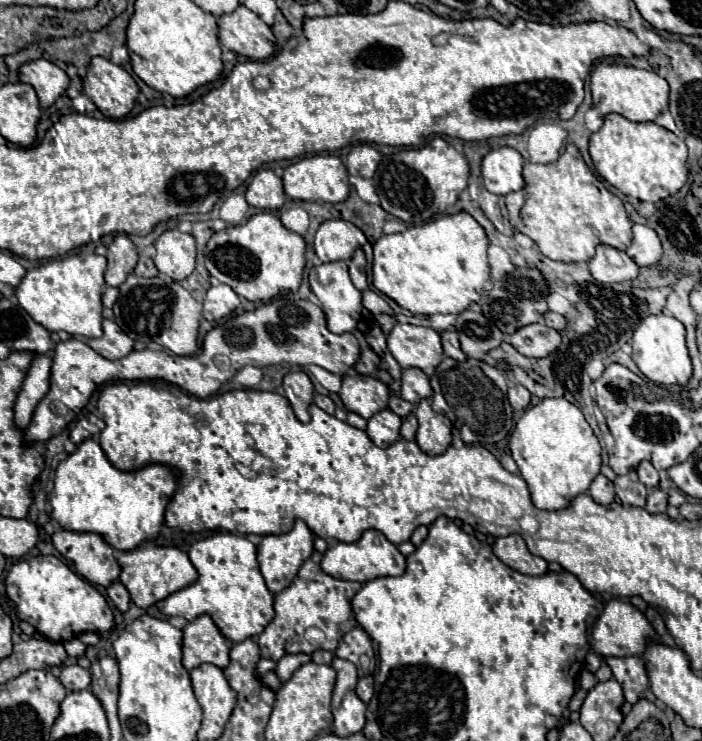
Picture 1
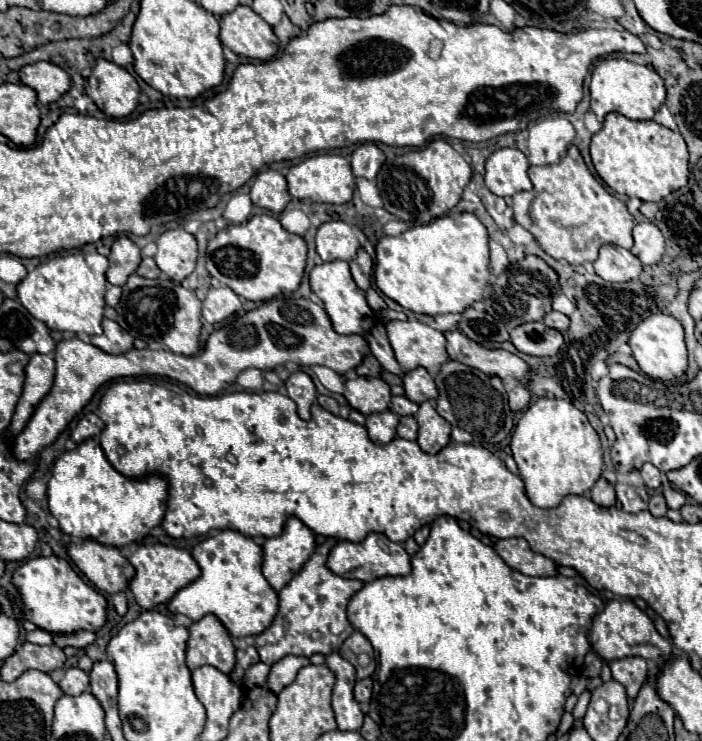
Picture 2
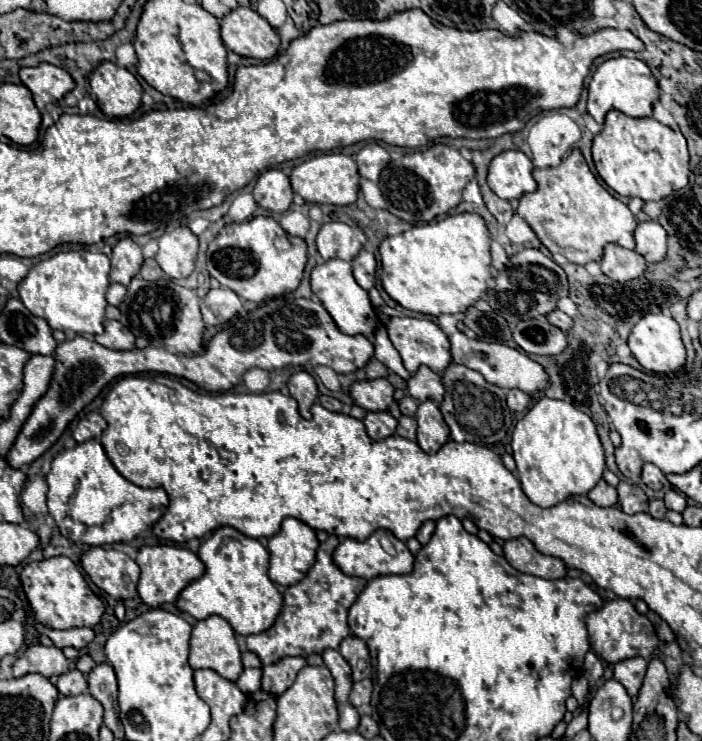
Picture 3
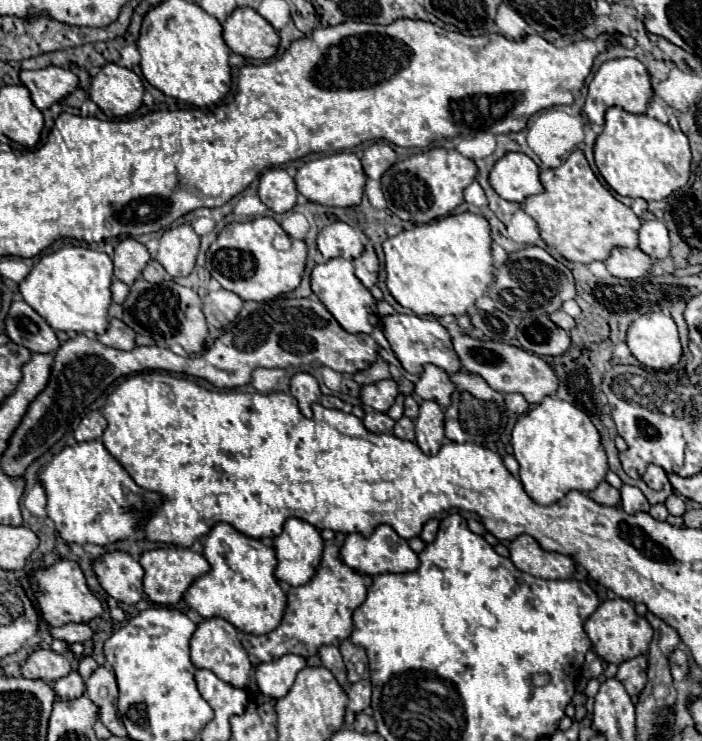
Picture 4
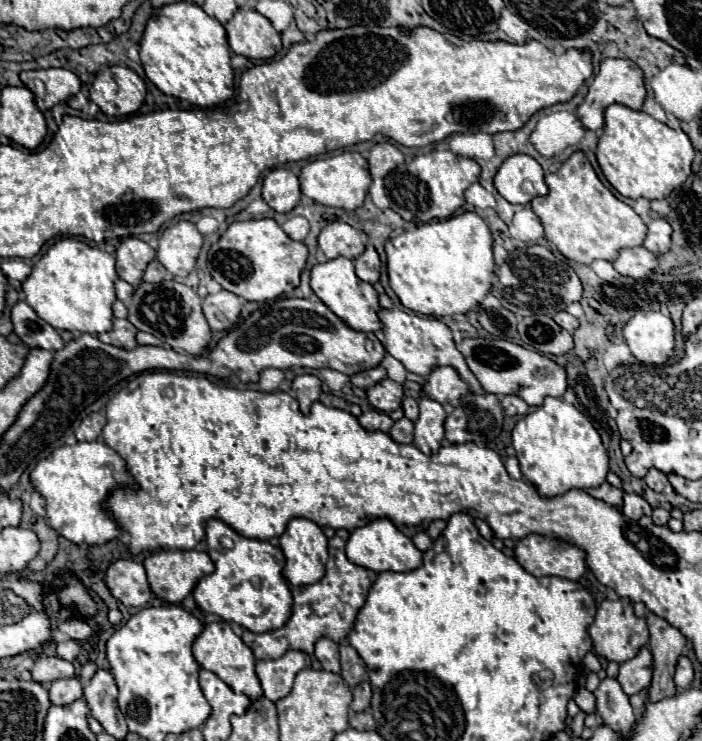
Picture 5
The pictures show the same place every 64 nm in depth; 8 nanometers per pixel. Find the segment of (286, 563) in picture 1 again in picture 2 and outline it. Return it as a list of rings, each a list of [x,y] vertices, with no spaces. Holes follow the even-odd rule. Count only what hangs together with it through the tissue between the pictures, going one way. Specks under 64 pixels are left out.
[[[292,518],[288,530],[282,536],[266,538],[262,550],[262,574],[268,584],[278,592],[282,590],[302,568],[302,564],[312,556],[316,548],[314,532],[302,522]]]

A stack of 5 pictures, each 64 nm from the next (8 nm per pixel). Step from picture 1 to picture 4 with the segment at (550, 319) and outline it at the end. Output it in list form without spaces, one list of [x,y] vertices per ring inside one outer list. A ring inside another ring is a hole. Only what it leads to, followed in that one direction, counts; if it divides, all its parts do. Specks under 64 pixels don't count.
[[[562,310],[552,312],[552,314],[550,314],[550,320],[552,320],[556,326],[564,328],[564,330],[572,330],[572,328],[574,328],[574,320],[572,320],[566,312],[562,312]]]

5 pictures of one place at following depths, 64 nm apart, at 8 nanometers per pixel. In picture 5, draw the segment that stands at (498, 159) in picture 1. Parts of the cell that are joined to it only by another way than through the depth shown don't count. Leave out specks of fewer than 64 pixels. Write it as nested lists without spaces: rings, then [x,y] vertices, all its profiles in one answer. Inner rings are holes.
[[[526,154],[508,156],[494,176],[494,186],[498,194],[512,204],[530,204],[534,196],[544,196],[548,192],[542,166]]]

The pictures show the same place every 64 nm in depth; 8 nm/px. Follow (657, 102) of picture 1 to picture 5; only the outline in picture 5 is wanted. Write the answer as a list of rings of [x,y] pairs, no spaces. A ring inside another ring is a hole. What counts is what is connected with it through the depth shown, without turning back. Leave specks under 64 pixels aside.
[[[606,58],[600,62],[600,72],[596,74],[594,82],[590,84],[590,90],[584,98],[584,102],[578,106],[578,116],[580,116],[584,128],[598,130],[604,126],[604,110],[610,104],[622,104],[632,110],[642,110],[644,100],[646,100],[646,84],[644,84],[642,68],[632,60]]]

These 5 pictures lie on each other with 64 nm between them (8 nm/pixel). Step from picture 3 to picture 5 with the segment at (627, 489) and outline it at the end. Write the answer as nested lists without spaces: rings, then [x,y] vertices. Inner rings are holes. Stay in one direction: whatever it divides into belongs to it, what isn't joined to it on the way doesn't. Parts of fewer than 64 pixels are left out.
[[[626,492],[624,494],[624,506],[622,506],[622,512],[632,518],[632,520],[638,520],[640,516],[650,516],[652,514],[652,508],[650,504],[636,492]]]

